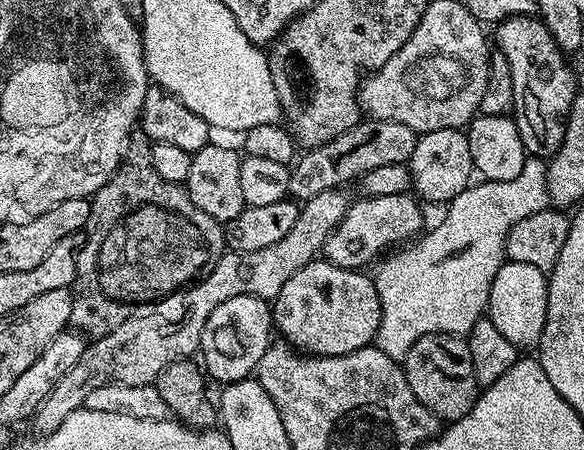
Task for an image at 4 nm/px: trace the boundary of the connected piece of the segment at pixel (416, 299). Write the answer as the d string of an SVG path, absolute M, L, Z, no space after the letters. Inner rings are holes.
M536 157L529 158L525 162L522 173L517 179L494 181L493 183L476 182L465 187L462 193L458 193L451 199L446 207L448 216L428 236L425 234L415 245L405 246L392 253L397 253L397 255L389 254L383 260L385 263L377 269L376 275L374 274L376 296L380 303L378 346L386 354L402 357L418 337L441 333L460 333L456 331L462 330L464 326L465 330L481 318L482 312L488 305L489 283L506 259L504 240L508 228L513 227L520 219L545 210L550 203L548 173L545 164Z

